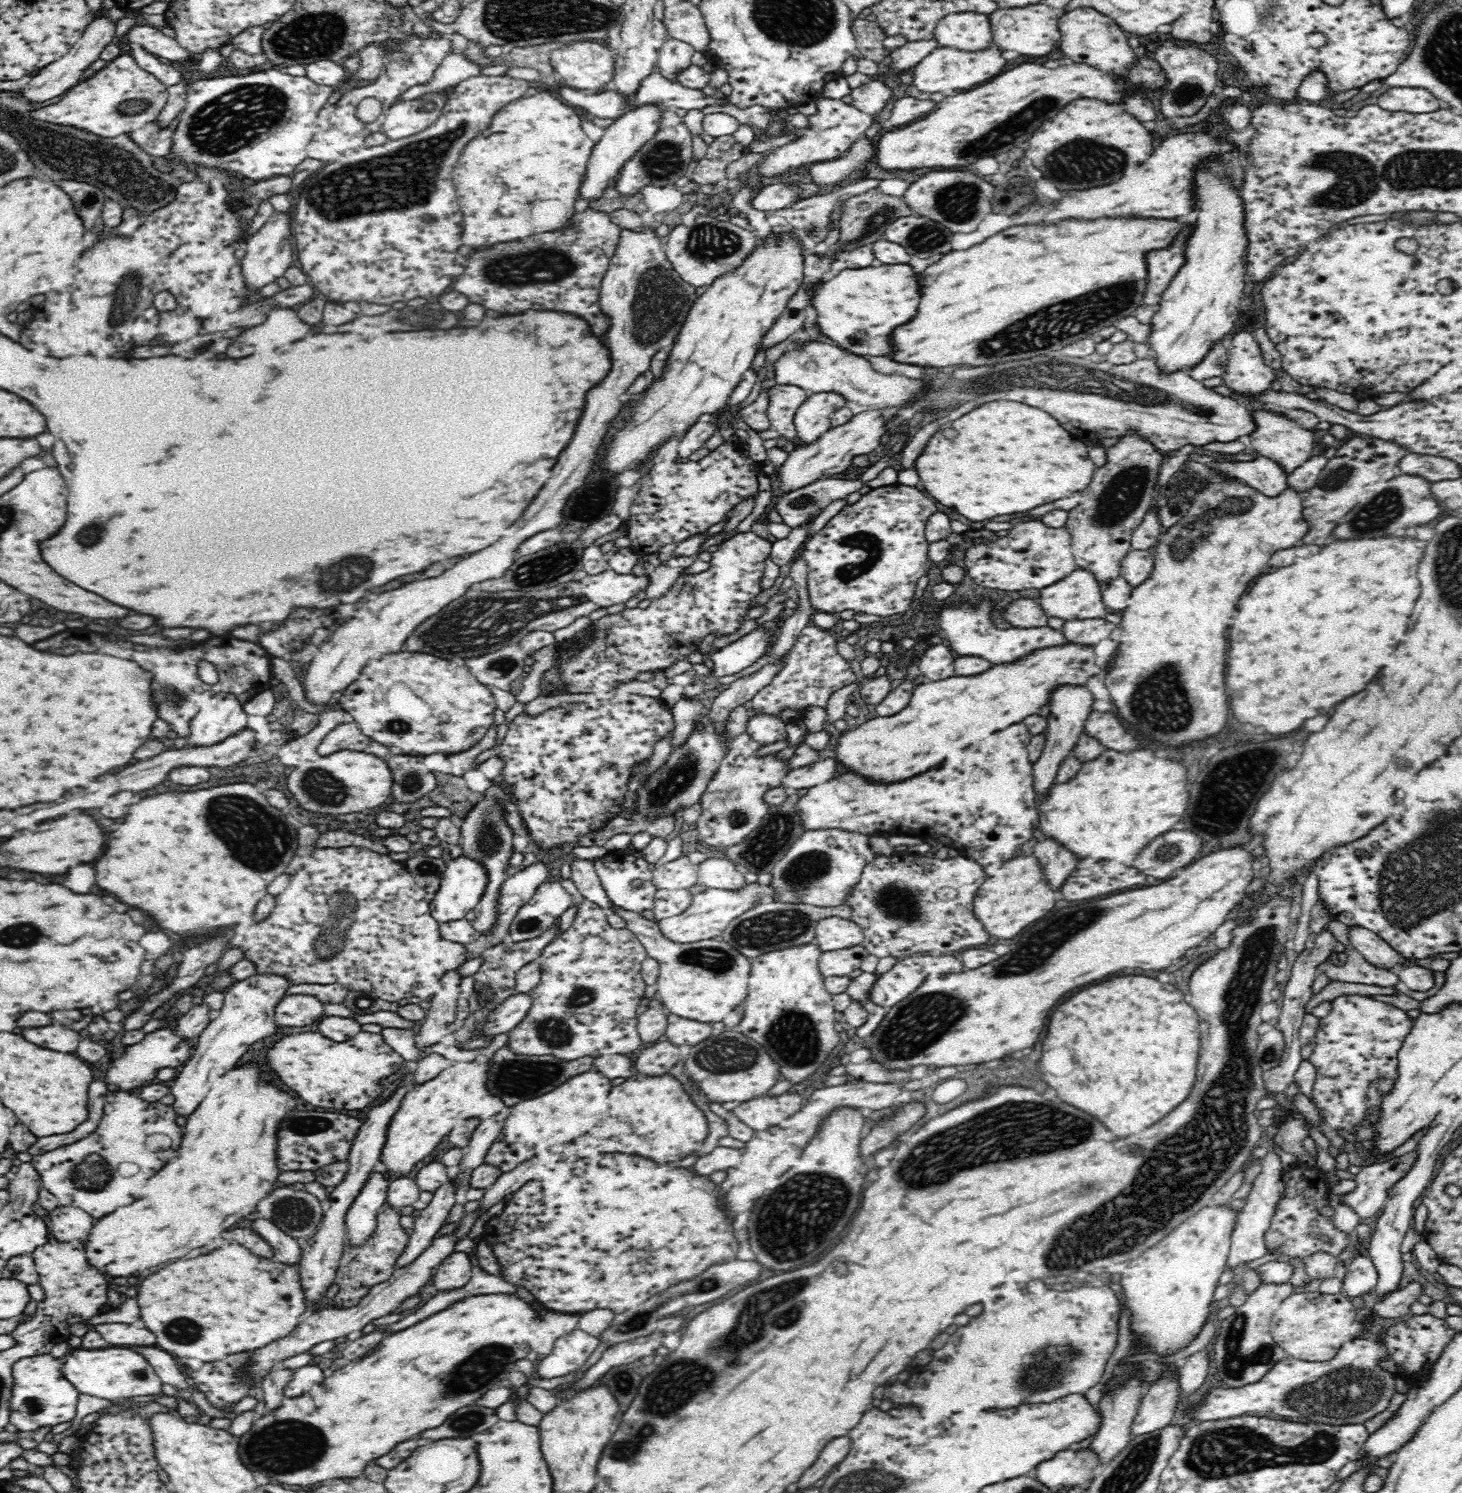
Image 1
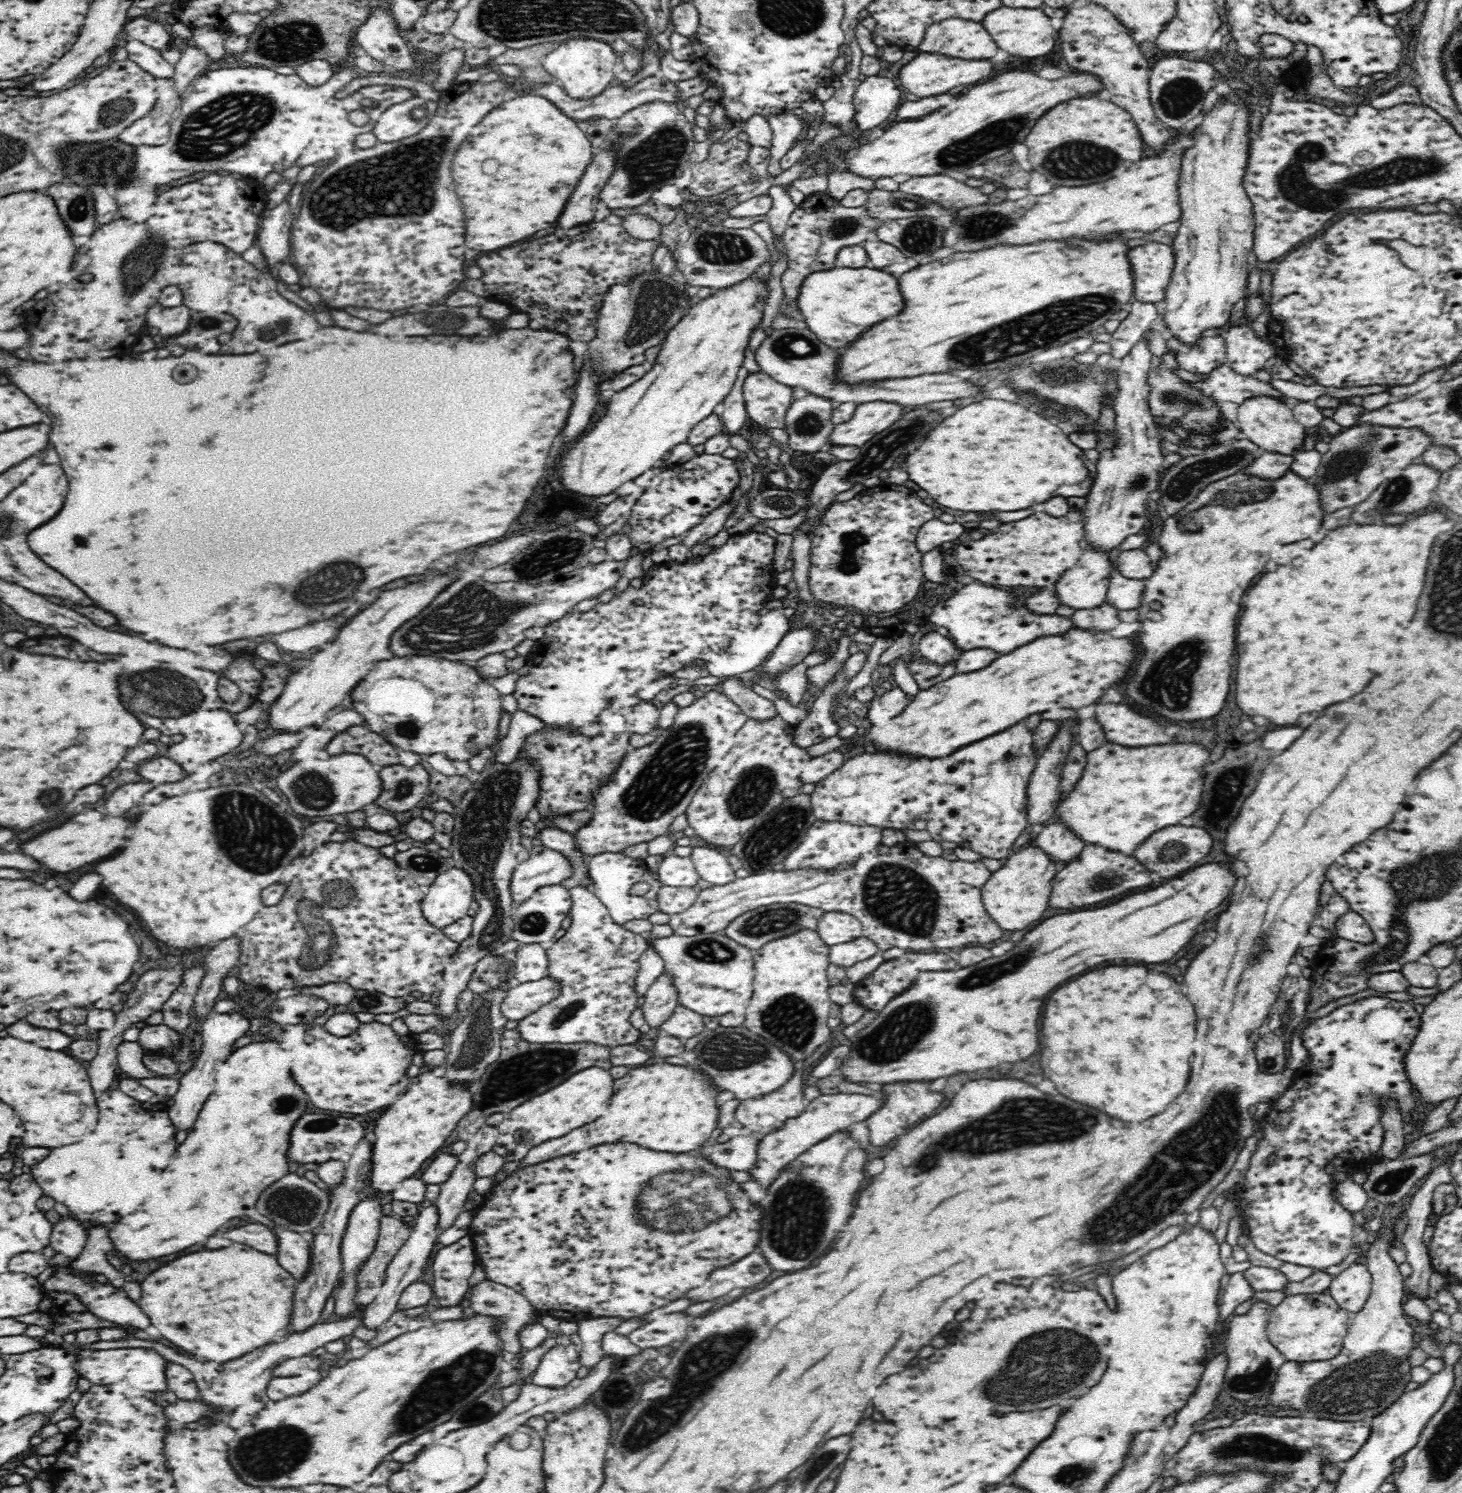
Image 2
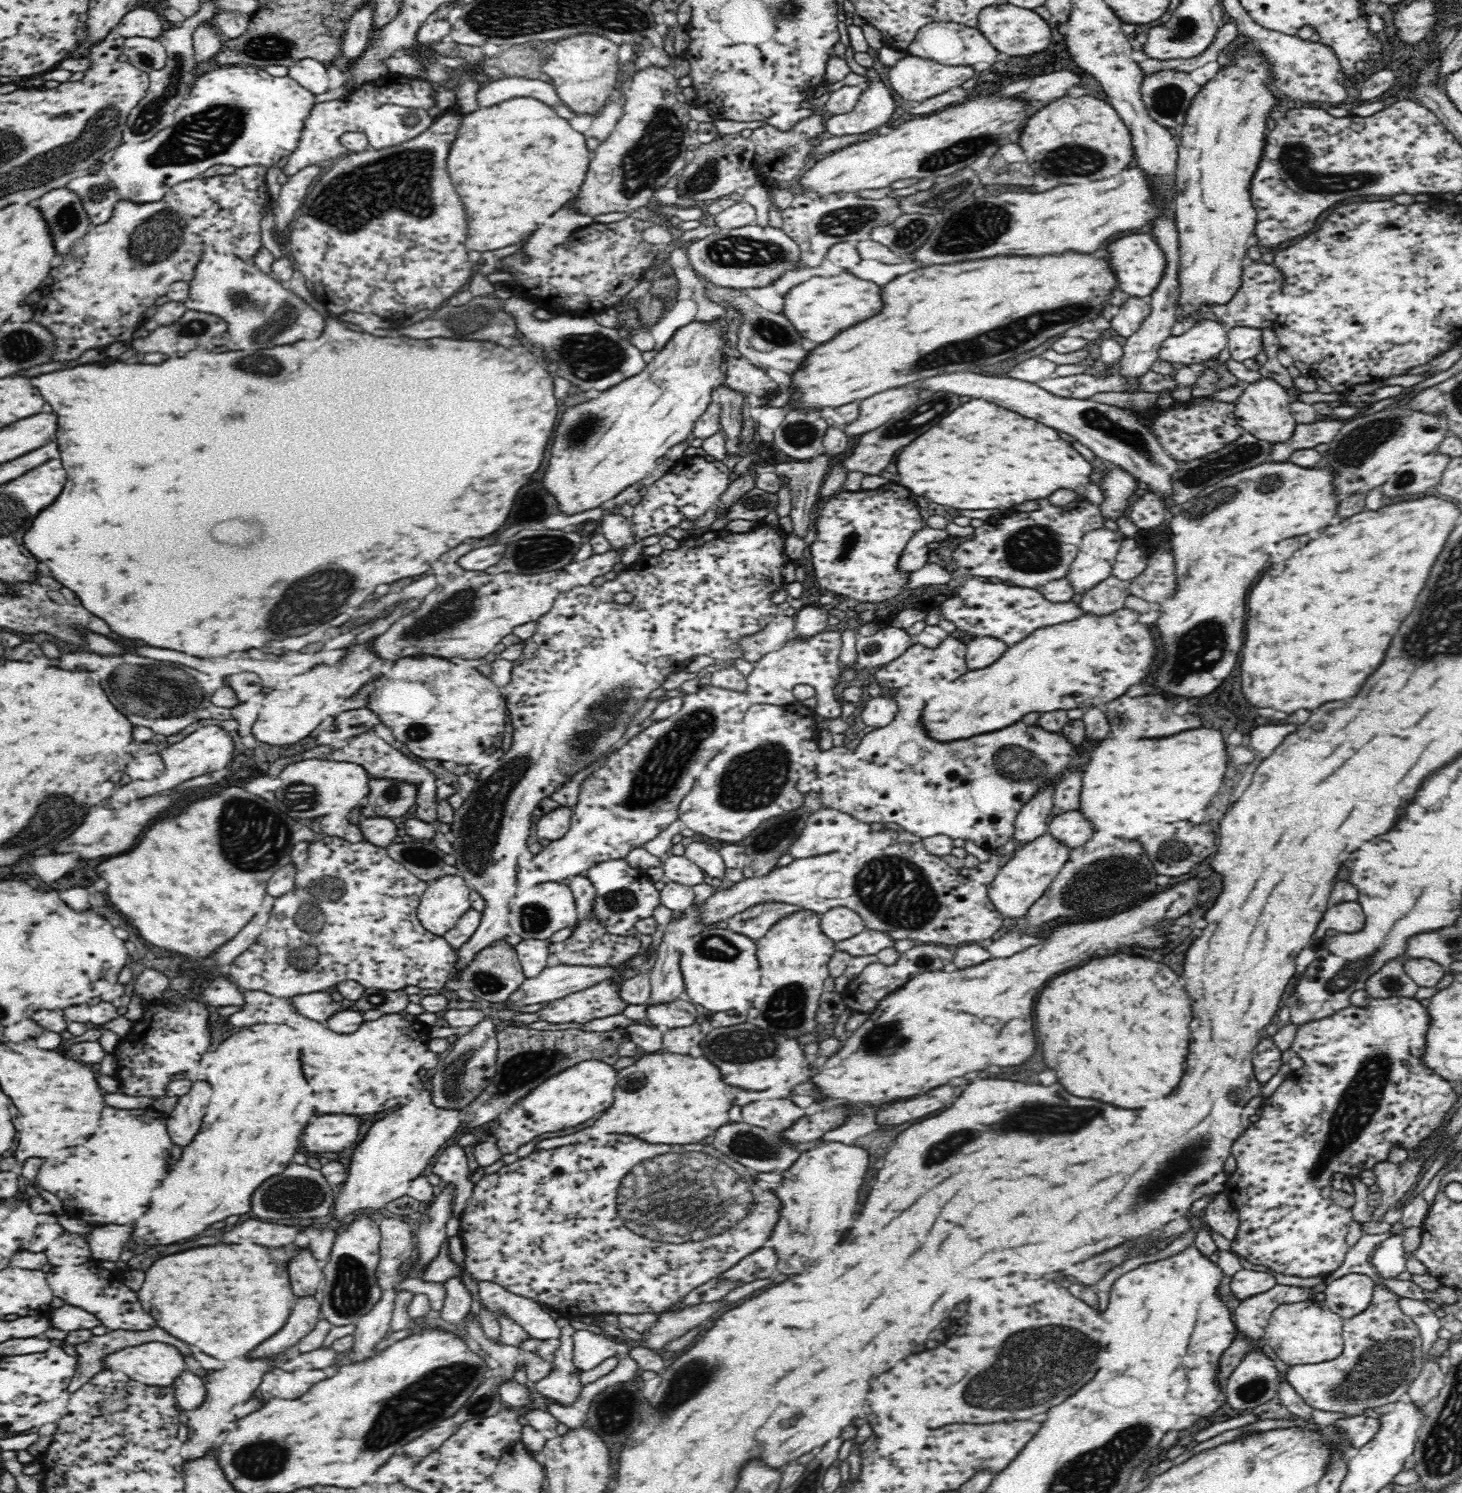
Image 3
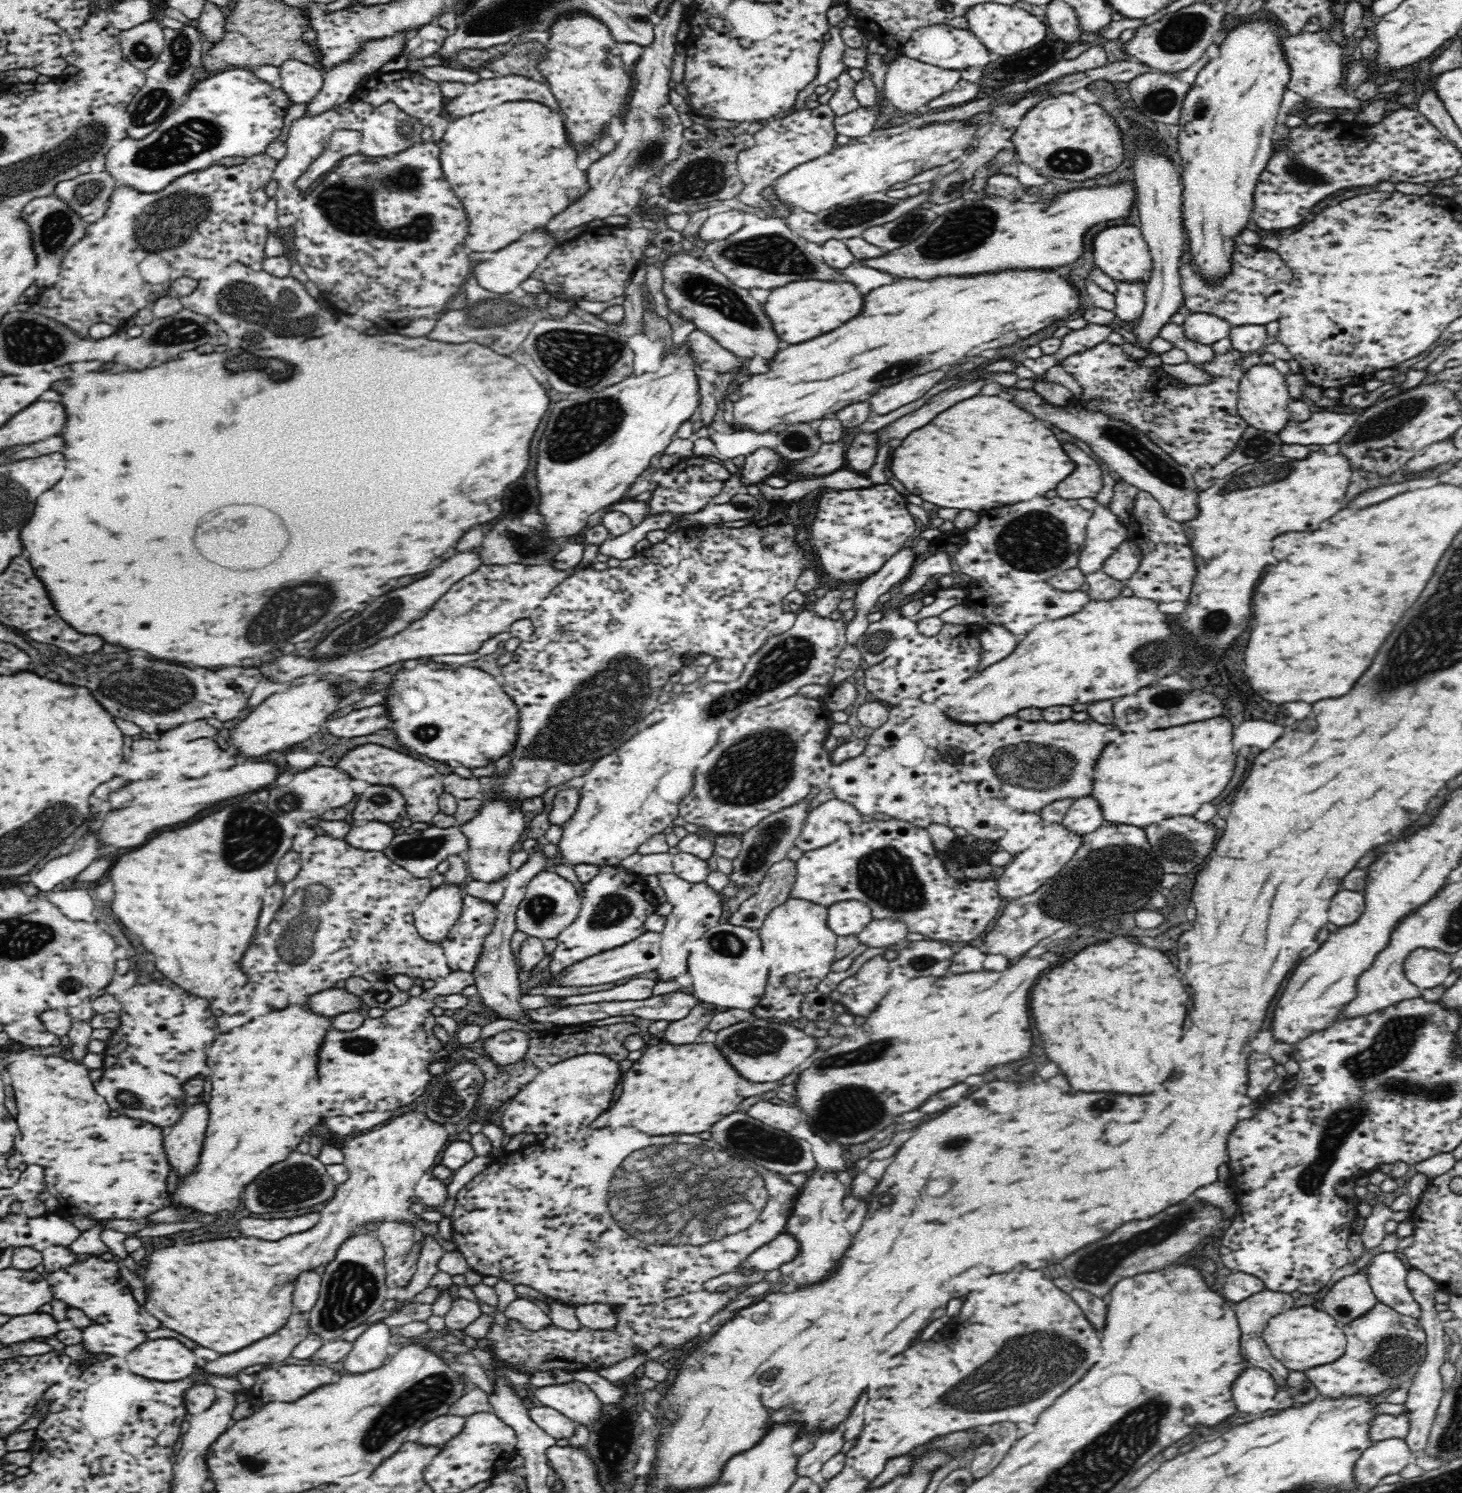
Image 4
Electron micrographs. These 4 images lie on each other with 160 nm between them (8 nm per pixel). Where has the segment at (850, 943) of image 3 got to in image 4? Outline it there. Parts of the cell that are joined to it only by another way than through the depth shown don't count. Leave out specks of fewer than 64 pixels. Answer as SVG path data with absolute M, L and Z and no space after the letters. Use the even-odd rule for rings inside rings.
M873 918L857 935L862 944L868 944L872 948L882 948L900 943L906 939L908 933L910 933L908 925L901 920Z

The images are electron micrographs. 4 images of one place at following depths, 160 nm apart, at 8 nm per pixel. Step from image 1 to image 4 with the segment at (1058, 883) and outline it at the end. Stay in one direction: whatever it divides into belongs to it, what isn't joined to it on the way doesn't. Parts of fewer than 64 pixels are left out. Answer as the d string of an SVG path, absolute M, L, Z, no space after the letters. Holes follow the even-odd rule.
M1088 795L1070 804L1061 823L1066 828L1085 835L1098 830L1102 822L1104 822L1104 814L1100 810L1100 804L1092 795Z

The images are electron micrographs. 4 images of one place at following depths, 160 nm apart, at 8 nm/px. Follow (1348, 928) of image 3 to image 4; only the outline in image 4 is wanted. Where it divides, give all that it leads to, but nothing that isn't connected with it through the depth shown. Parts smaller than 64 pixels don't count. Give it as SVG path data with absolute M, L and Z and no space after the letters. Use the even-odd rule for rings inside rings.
M1340 890L1332 898L1332 908L1328 910L1328 920L1336 926L1348 926L1356 922L1365 909L1363 892L1355 890Z

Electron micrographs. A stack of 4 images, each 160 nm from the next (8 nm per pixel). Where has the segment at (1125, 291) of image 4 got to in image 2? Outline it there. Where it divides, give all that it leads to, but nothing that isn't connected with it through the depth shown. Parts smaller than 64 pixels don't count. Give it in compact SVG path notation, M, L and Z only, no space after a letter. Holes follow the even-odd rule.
M1133 300L1129 307L1129 314L1121 320L1118 328L1112 333L1109 344L1113 361L1117 362L1128 354L1128 350L1145 336L1150 330L1152 322L1158 318L1158 310L1154 303Z

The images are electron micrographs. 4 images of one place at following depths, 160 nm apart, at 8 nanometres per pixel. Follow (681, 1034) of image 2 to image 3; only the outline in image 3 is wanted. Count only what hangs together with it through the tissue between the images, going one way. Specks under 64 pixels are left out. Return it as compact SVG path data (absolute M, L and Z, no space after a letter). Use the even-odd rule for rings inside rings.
M679 997L672 1002L646 1005L646 1017L652 1026L672 1029L694 1024L698 1018L696 1006L687 997Z

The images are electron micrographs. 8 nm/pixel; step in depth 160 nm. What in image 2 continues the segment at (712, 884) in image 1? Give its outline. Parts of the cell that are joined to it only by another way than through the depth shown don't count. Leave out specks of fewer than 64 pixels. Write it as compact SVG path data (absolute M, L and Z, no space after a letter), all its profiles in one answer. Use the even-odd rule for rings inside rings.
M695 846L691 848L690 858L696 867L699 878L713 886L723 886L736 880L734 868L728 857L713 848Z

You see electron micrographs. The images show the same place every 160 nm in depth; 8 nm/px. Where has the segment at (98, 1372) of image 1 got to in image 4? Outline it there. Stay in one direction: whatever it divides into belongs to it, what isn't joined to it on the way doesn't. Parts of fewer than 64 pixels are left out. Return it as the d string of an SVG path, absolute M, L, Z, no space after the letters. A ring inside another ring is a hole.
M174 1338L148 1340L127 1356L130 1370L150 1380L172 1382L182 1380L196 1370L196 1356Z

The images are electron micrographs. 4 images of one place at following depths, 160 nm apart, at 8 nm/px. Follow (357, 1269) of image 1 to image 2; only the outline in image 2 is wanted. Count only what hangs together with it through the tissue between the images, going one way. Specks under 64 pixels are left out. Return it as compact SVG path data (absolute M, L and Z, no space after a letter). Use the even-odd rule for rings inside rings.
M384 1215L381 1224L377 1243L372 1251L371 1257L366 1259L366 1262L360 1267L357 1276L357 1287L359 1291L356 1293L355 1301L358 1304L370 1304L376 1296L378 1296L381 1286L385 1282L387 1268L391 1260L396 1256L396 1253L404 1246L404 1243L410 1238L412 1227L405 1223L397 1216Z

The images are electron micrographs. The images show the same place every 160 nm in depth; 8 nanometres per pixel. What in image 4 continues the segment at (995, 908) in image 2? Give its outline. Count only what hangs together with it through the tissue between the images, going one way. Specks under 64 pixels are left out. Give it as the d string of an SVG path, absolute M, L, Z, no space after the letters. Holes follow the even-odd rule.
M1052 822L1050 825L1043 826L1042 832L1041 838L1015 855L1003 868L1003 874L997 877L1000 896L1010 899L1035 892L1047 882L1048 878L1058 874L1067 862L1072 860L1083 841L1082 834L1066 828L1061 822Z

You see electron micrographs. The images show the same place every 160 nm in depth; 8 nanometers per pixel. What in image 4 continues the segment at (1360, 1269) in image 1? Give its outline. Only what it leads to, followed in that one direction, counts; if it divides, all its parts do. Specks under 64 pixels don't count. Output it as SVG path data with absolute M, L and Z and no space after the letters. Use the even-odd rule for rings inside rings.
M1364 1271L1342 1278L1324 1296L1318 1308L1322 1309L1342 1328L1366 1314L1377 1303Z

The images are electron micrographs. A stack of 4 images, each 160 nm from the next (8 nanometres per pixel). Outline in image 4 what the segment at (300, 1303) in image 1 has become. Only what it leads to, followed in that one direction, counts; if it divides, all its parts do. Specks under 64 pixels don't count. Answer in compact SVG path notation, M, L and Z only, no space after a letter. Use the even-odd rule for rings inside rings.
M400 1114L400 1118L392 1118L392 1122L384 1122L380 1130L368 1130L368 1134L360 1134L342 1146L344 1166L349 1170L349 1177L337 1185L334 1196L323 1204L319 1210L320 1221L316 1227L286 1236L278 1242L266 1242L258 1238L222 1238L210 1242L194 1242L182 1246L168 1246L154 1250L149 1254L144 1286L146 1286L146 1308L154 1314L164 1328L176 1330L186 1338L212 1348L220 1354L230 1354L240 1348L262 1340L276 1330L280 1330L288 1316L292 1314L292 1290L296 1276L306 1270L316 1270L318 1266L326 1266L337 1255L340 1245L352 1235L367 1233L367 1225L373 1223L398 1222L414 1225L414 1229L425 1235L432 1235L436 1243L447 1251L456 1250L456 1244L440 1236L439 1224L430 1223L420 1218L420 1214L410 1211L411 1198L415 1195L415 1186L419 1178L436 1164L438 1153L444 1149L449 1140L448 1128L431 1122L424 1114Z

